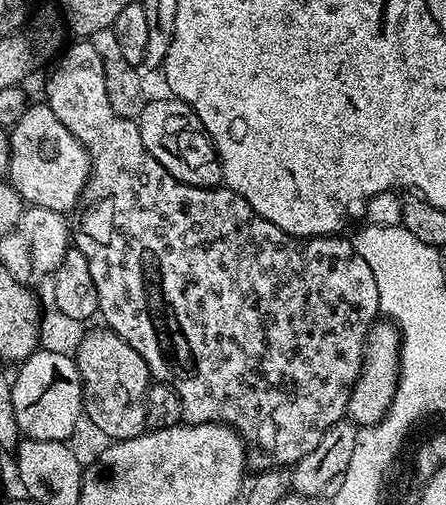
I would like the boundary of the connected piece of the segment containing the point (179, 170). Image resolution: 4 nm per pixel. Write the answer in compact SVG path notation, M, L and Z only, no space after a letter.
M172 96L164 97L150 97L140 118L136 119L147 152L151 152L151 156L155 156L155 160L159 160L159 164L163 164L163 168L167 168L167 172L183 184L220 187L223 182L221 160L199 116L195 116L185 102Z

